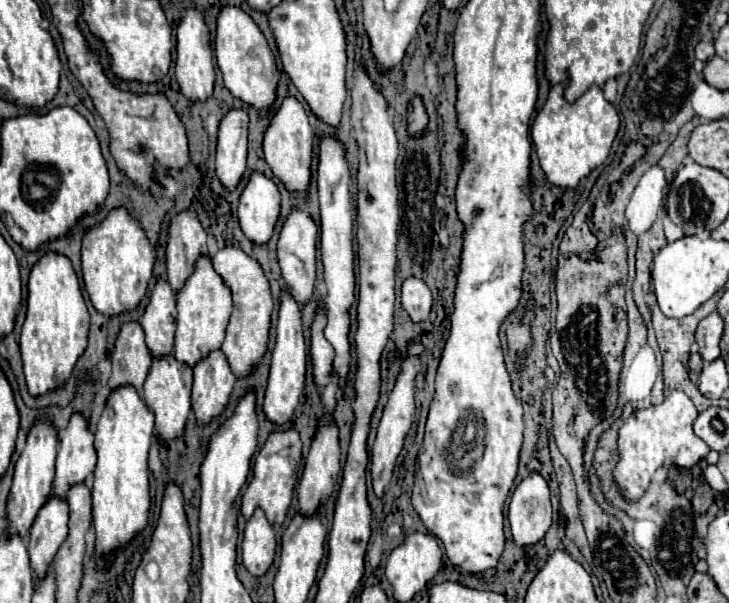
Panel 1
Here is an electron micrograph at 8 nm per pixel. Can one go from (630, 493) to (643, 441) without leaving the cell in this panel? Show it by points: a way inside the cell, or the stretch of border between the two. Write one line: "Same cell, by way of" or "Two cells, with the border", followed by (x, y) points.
Same cell, by way of (633, 467)

